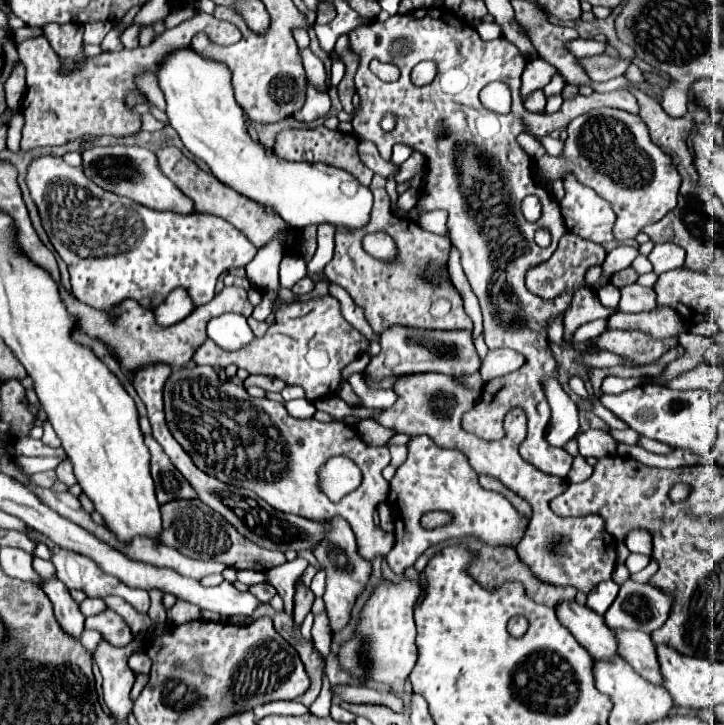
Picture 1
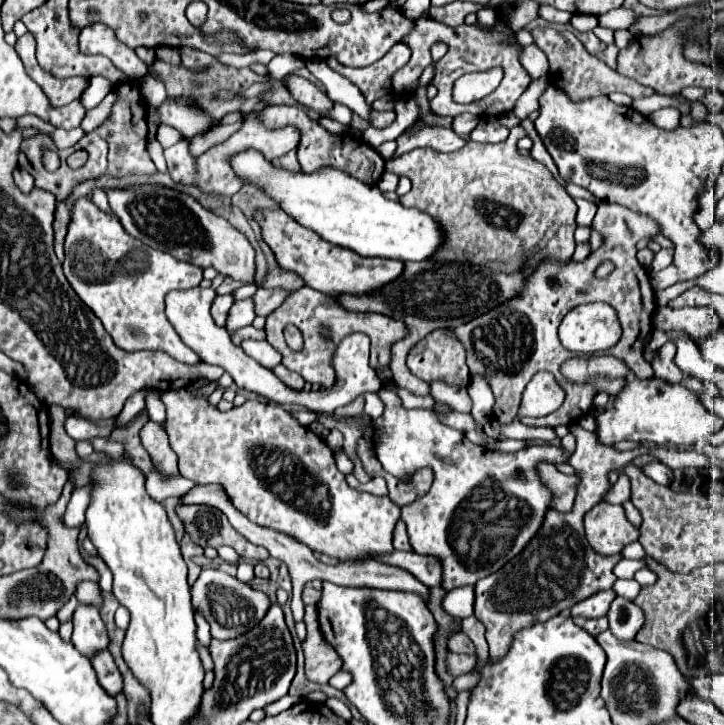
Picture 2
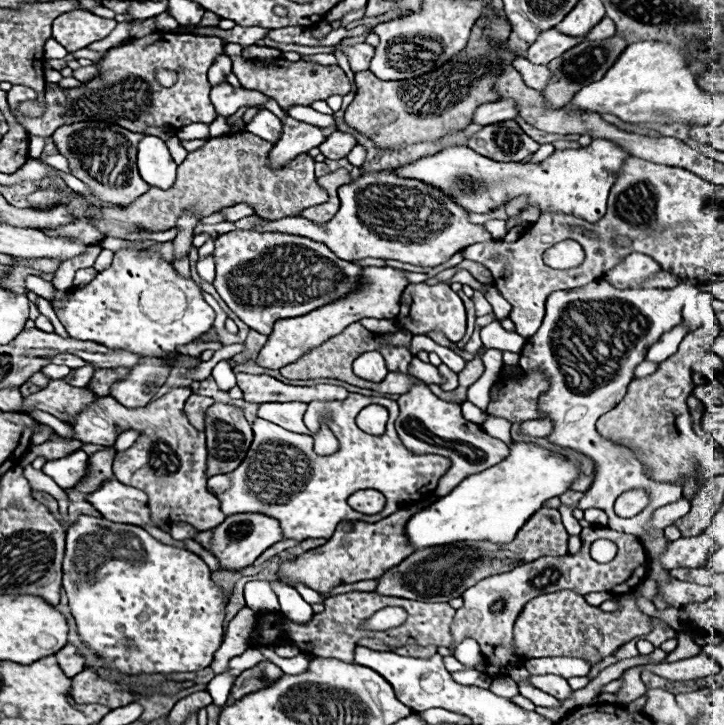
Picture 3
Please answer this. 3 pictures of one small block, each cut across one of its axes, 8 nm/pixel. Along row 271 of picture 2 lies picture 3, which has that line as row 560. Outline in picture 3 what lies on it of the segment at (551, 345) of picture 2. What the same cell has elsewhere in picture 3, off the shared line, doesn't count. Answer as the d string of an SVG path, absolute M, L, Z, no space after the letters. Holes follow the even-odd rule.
M588 526L588 528L582 528L580 538L582 538L582 550L574 556L568 554L564 558L538 558L536 562L516 566L510 572L488 576L488 578L480 580L476 586L468 588L462 594L464 606L456 610L456 616L452 622L454 642L448 646L450 652L454 654L456 646L462 640L472 638L480 644L486 664L498 666L500 670L508 670L508 668L522 662L520 654L516 654L516 650L514 650L512 628L514 628L514 622L526 602L530 602L536 596L556 592L556 590L576 590L578 594L588 594L588 592L628 594L646 578L644 574L646 574L648 556L646 556L642 542L636 536L620 534L620 532L614 532L608 528ZM598 538L608 538L618 544L618 554L608 564L594 562L594 558L590 556L590 544Z

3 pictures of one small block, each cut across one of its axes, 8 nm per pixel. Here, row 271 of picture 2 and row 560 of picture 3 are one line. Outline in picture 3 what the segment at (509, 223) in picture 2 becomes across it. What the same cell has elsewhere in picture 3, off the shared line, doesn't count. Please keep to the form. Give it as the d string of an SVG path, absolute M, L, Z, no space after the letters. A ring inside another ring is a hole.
M540 508L518 530L516 538L508 546L496 546L490 542L458 542L452 546L434 546L432 550L418 550L410 554L400 566L388 570L378 578L376 592L392 594L408 600L424 602L448 602L462 596L468 586L474 586L482 578L502 574L508 568L516 568L522 562L532 562L540 556L564 556L568 554L568 532L560 522L560 512L554 508Z

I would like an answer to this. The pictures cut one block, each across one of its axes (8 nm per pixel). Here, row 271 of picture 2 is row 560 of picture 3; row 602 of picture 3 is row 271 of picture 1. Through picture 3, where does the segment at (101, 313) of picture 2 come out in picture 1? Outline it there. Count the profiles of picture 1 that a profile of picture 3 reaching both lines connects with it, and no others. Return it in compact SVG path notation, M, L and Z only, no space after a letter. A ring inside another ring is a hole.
M38 156L28 164L26 184L30 196L40 212L42 226L66 262L72 276L74 296L98 310L110 310L124 298L134 298L144 308L154 310L174 288L186 288L198 306L214 298L216 278L220 276L220 258L234 258L238 254L256 254L256 246L232 224L212 214L178 214L178 212L158 212L142 206L130 198L108 192L86 178L82 168L68 166L62 158Z

